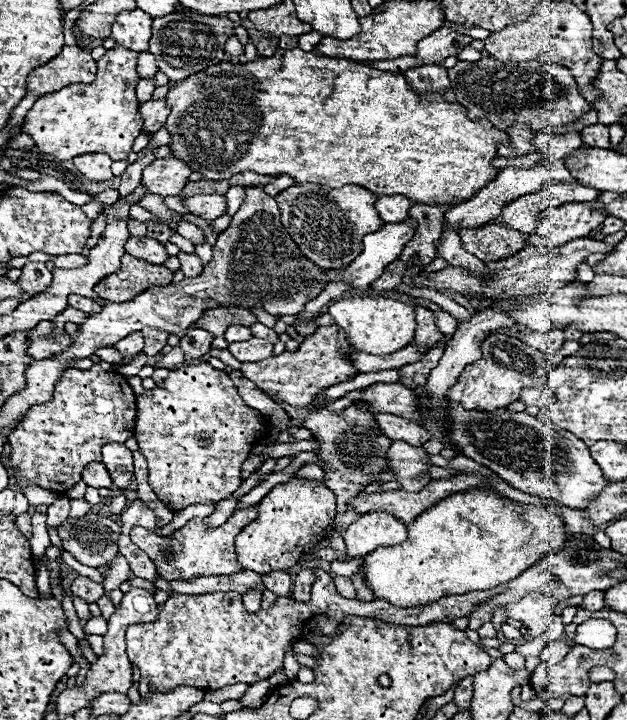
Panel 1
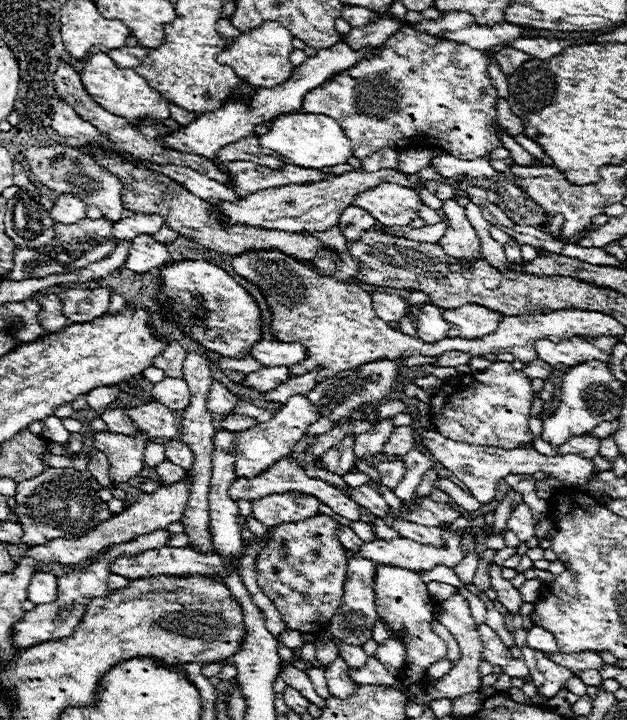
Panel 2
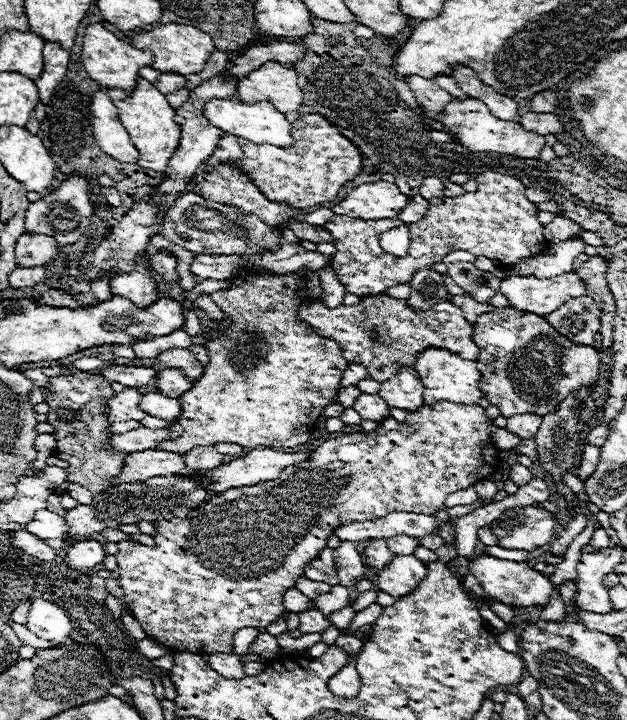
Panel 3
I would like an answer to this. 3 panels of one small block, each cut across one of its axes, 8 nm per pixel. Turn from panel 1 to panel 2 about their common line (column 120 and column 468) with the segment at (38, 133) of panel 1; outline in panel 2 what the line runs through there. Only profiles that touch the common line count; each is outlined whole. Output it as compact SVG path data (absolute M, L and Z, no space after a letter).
M408 24L394 36L390 36L380 56L368 56L352 70L338 74L330 86L320 86L312 94L304 96L302 110L312 114L328 114L334 118L344 134L352 142L352 154L360 160L382 150L382 148L422 148L432 146L440 150L452 150L456 158L476 160L490 154L494 148L502 146L494 134L496 120L496 100L498 94L488 78L490 58L482 50L474 50L466 44L456 44L450 40L438 40L426 34L416 34Z

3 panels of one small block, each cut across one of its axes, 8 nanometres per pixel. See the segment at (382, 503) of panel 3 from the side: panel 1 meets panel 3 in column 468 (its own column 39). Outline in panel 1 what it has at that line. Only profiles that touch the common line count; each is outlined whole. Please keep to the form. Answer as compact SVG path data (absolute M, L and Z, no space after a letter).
M94 364L90 370L76 370L68 368L62 372L54 388L54 396L50 402L32 406L24 418L24 422L8 434L8 442L12 446L10 462L16 472L18 482L26 482L52 490L52 492L66 492L82 478L82 470L86 464L102 460L102 446L106 442L126 442L134 438L134 424L136 424L136 394L132 392L128 380L118 372L102 370Z

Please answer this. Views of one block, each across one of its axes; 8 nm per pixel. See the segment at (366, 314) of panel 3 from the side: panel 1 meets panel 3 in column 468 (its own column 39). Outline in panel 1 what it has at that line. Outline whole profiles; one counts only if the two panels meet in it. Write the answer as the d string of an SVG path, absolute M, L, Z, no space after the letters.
M42 320L36 328L30 330L30 334L28 334L28 338L30 338L28 352L34 360L58 356L70 346L68 334L64 334L60 340L52 340L52 330L54 330L54 322L50 322L50 320Z

